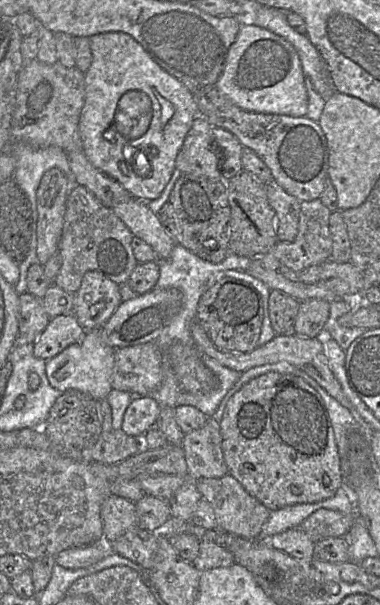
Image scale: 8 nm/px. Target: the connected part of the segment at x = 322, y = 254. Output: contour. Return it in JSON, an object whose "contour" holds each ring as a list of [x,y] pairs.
{"contour":[[[319,199],[301,202],[298,233],[295,239],[291,242],[278,241],[268,254],[296,273],[310,266],[321,265],[329,261],[332,251],[329,231],[330,214],[331,211]]]}

